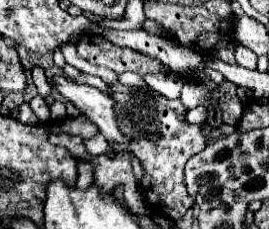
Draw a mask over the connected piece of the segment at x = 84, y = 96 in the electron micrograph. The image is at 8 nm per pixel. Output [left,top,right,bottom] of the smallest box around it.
[55,77,129,143]

